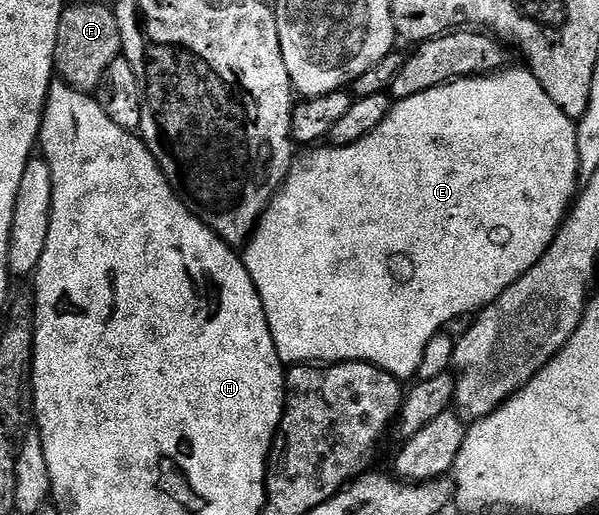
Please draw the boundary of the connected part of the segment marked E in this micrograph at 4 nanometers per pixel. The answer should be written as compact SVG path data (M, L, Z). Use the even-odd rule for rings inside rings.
M500 70L485 76L469 76L466 80L453 80L449 84L442 84L433 90L425 90L425 94L413 94L413 98L405 98L392 103L391 112L381 122L381 126L377 126L377 130L365 134L365 138L340 148L332 148L330 146L312 147L308 151L311 152L308 156L300 155L292 163L289 174L283 180L283 185L275 193L275 197L271 200L269 207L263 211L263 217L259 219L259 223L255 226L255 233L251 235L251 239L247 241L241 252L245 270L249 270L249 278L253 278L253 286L257 286L257 294L261 298L261 306L265 310L265 318L269 322L269 334L273 334L273 342L277 346L277 354L282 358L284 365L316 364L326 366L352 362L372 364L389 374L393 374L400 382L407 382L410 376L412 378L416 375L418 368L421 366L422 355L429 344L429 340L434 335L444 331L448 327L446 324L450 320L455 320L458 316L468 315L467 317L470 317L472 314L478 314L483 309L488 308L502 292L509 290L509 286L513 286L513 282L520 280L543 257L545 250L555 240L556 232L559 231L563 221L566 220L569 209L576 199L577 189L581 184L579 159L577 158L577 134L575 133L577 124L576 121L570 120L565 115L561 110L561 106L557 106L557 102L553 102L553 98L549 98L549 94L545 94L541 82L537 82L537 78L533 73L529 70L522 70L523 72L507 71Z

